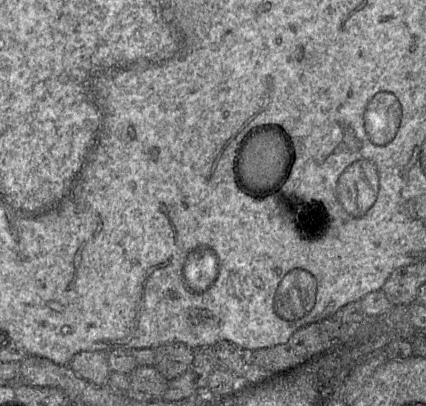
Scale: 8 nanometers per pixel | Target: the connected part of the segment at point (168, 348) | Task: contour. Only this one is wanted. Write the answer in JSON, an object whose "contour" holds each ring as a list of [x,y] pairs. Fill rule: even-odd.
{"contour":[[[172,342],[155,349],[154,365],[168,381],[181,376],[191,368],[194,350],[181,342]]]}

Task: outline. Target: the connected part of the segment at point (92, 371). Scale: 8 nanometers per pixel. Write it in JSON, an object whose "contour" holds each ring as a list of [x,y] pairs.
{"contour":[[[104,351],[80,352],[68,365],[77,376],[96,385],[105,385],[111,373]]]}

